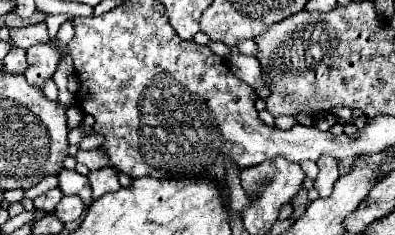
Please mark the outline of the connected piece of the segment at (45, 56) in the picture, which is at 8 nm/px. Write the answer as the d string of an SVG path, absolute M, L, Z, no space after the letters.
M38 43L32 45L26 53L28 53L28 67L24 71L24 77L30 81L30 85L42 87L42 83L54 75L62 59L62 49L58 45Z

